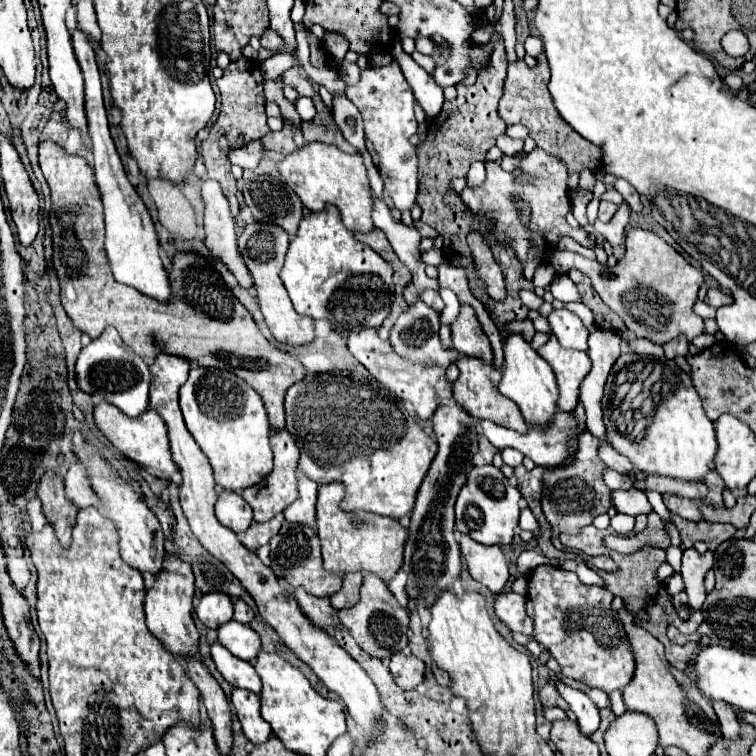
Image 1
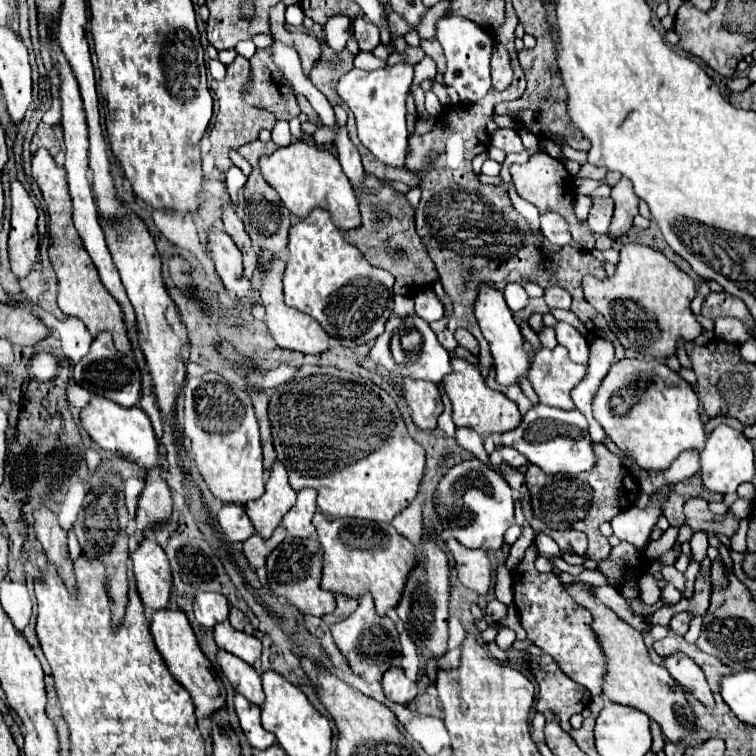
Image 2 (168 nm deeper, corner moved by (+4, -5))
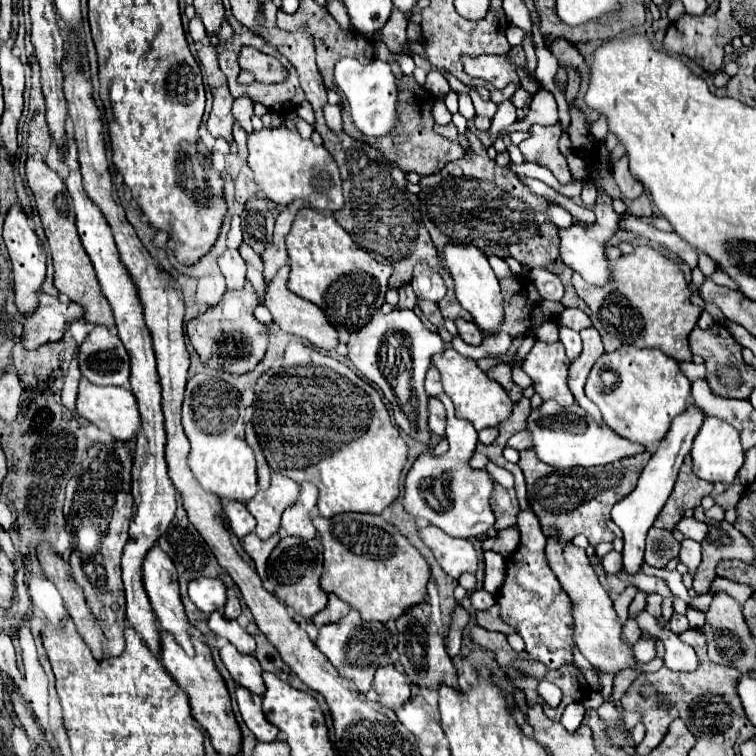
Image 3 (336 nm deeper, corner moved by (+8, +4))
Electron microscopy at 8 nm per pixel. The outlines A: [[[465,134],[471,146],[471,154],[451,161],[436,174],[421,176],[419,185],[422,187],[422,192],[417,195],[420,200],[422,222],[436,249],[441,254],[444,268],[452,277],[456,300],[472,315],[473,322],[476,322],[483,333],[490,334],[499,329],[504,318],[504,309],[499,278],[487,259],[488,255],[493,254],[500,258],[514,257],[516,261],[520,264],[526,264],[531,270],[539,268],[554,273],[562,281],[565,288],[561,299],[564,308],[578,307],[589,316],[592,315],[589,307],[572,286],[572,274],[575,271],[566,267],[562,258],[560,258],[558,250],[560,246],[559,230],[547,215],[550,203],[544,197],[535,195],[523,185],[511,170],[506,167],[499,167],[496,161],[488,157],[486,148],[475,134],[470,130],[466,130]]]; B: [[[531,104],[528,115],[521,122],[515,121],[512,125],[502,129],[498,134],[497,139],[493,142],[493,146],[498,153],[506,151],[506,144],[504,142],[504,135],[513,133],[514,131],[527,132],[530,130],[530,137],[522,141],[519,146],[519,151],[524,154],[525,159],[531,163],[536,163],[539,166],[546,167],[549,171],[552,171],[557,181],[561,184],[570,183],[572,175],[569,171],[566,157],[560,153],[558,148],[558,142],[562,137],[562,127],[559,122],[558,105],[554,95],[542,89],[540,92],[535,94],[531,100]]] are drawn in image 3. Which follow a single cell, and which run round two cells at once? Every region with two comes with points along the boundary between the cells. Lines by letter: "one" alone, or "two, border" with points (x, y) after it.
A: two, border (440, 252), (440, 249), (448, 243), (468, 243), (475, 245), (486, 256)
B: two, border (558, 122), (545, 126), (536, 123), (530, 129)

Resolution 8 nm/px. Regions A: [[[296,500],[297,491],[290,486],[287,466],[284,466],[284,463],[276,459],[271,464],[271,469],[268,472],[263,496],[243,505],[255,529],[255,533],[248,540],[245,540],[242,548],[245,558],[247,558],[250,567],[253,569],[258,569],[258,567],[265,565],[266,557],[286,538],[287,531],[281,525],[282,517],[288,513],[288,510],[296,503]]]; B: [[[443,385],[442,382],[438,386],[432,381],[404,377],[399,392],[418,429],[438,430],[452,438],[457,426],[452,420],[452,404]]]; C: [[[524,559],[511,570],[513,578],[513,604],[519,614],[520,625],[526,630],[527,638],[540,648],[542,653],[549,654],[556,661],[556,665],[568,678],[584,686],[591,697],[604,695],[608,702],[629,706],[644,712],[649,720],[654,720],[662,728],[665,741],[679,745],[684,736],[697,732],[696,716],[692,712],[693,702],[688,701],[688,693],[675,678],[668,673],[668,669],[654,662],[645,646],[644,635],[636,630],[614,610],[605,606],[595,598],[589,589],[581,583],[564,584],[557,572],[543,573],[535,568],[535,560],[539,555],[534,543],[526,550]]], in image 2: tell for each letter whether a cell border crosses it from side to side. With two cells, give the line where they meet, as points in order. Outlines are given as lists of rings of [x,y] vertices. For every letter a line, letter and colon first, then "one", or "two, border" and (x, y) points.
A: two, border (280, 525), (267, 537), (255, 533)
B: two, border (439, 386), (442, 411), (435, 422), (437, 429)
C: two, border (565, 584), (570, 595), (592, 616), (592, 628), (607, 663), (603, 694)

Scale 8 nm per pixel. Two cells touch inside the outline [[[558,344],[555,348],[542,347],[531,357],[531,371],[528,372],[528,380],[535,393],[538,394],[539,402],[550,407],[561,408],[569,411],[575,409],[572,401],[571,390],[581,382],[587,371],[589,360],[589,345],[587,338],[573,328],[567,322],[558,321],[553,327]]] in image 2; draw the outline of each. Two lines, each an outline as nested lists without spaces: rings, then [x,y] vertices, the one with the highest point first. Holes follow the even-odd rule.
[[[558,321],[553,327],[558,344],[568,349],[572,361],[587,365],[589,360],[589,345],[587,338],[567,322]]]
[[[557,344],[555,348],[542,347],[533,353],[528,380],[540,403],[569,411],[575,409],[571,390],[581,382],[586,371],[587,365],[572,361],[568,349]]]

